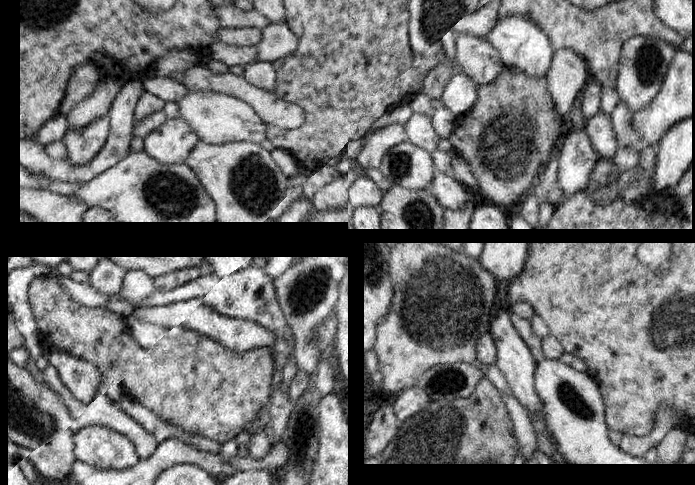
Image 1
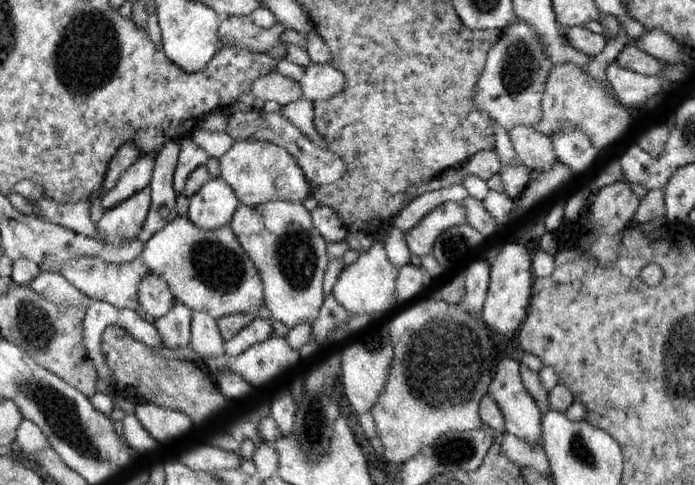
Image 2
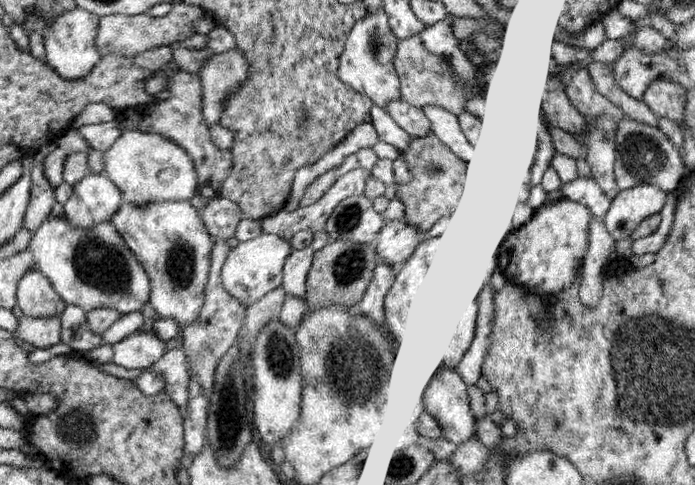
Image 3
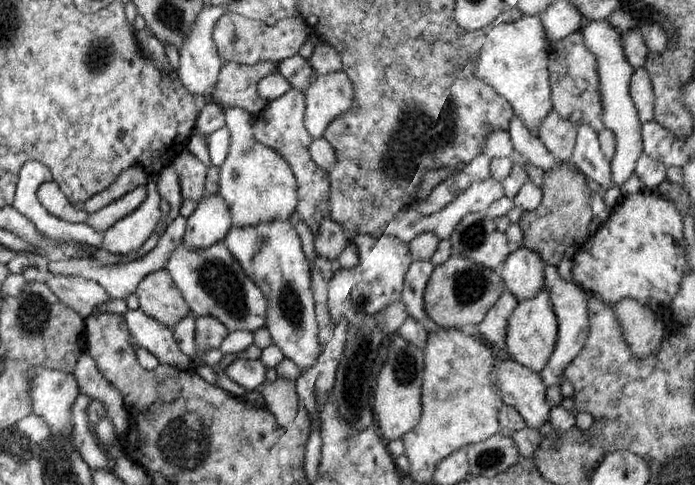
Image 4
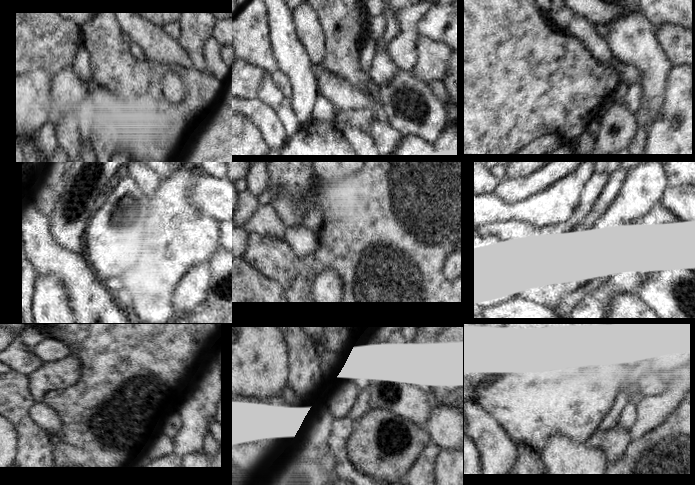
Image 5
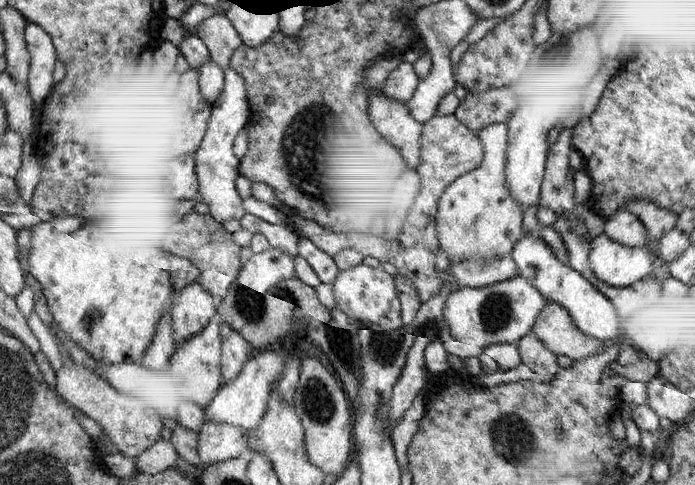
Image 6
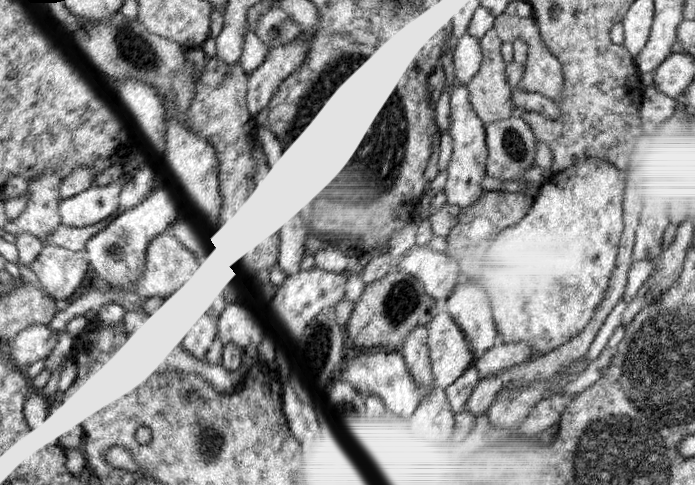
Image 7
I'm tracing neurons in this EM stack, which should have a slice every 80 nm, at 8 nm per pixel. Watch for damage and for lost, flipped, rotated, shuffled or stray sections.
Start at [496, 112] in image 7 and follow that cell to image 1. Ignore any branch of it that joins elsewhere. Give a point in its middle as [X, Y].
[600, 35]

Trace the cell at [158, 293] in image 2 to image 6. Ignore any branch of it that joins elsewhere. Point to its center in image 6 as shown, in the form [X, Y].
[555, 330]

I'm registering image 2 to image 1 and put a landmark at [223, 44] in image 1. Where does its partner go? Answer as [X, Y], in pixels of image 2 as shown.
[260, 80]

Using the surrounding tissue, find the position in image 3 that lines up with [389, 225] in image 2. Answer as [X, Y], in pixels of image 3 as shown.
[283, 207]

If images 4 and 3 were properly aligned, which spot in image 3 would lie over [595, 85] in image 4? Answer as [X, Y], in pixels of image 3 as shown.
[437, 84]

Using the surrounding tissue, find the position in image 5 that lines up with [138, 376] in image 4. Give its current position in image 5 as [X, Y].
[139, 71]

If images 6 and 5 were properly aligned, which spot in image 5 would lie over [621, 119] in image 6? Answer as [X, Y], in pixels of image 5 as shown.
[554, 72]

